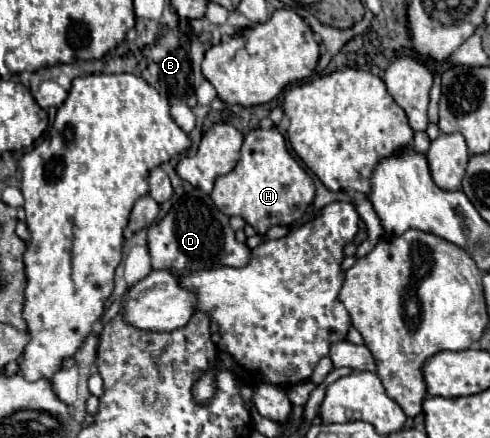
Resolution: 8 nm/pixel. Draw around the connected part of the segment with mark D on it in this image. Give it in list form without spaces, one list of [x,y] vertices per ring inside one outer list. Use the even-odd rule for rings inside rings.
[[[200,190],[182,196],[160,222],[148,228],[148,252],[152,258],[152,270],[168,268],[200,272],[218,266],[246,266],[252,258],[248,244],[240,244],[234,238],[228,216],[222,214],[212,198]]]

